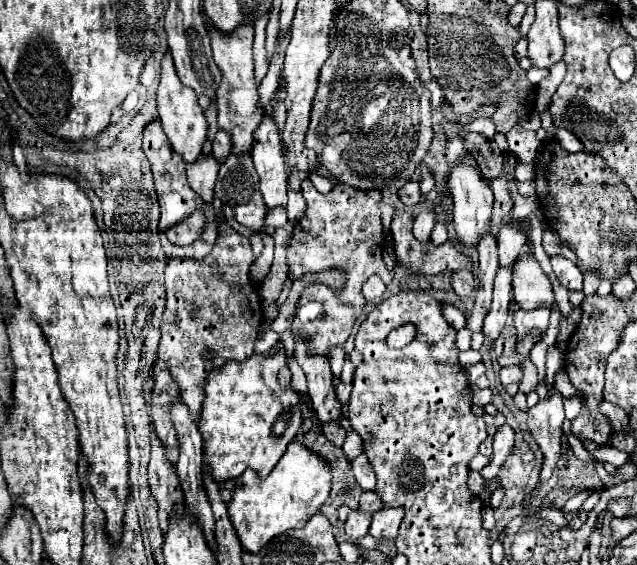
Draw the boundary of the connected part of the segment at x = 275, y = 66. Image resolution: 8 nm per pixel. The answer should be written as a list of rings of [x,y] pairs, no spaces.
[[[288,35],[282,41],[278,41],[276,53],[274,53],[274,57],[270,61],[270,67],[268,67],[268,73],[266,73],[264,81],[258,87],[258,93],[260,93],[260,109],[266,107],[266,103],[272,99],[274,91],[278,89],[278,77],[280,77],[280,71],[282,71],[282,61],[284,61],[286,45],[288,45]]]

